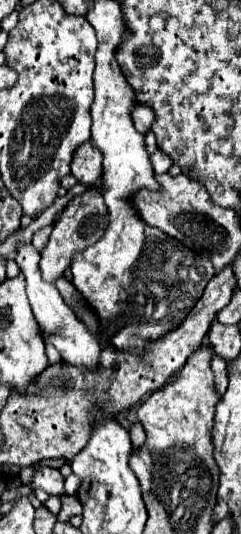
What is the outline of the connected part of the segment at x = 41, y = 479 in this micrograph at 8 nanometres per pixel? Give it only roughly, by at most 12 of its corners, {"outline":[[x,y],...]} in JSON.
{"outline":[[49,467],[37,469],[33,487],[63,497],[63,475]]}

